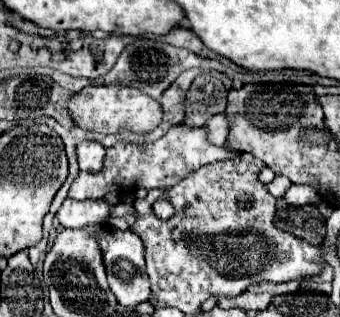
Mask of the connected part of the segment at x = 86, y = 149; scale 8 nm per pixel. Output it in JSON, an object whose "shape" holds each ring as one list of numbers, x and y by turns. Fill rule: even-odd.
{"shape":[[80,142,78,150,78,164,80,170,86,172,98,172,104,166,104,158,106,158,106,148,100,142]]}

